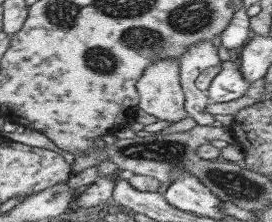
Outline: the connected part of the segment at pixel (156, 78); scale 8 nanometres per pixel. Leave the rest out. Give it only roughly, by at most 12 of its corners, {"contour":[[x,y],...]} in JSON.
{"contour":[[156,60],[135,84],[137,109],[170,124],[187,116],[178,62]]}

